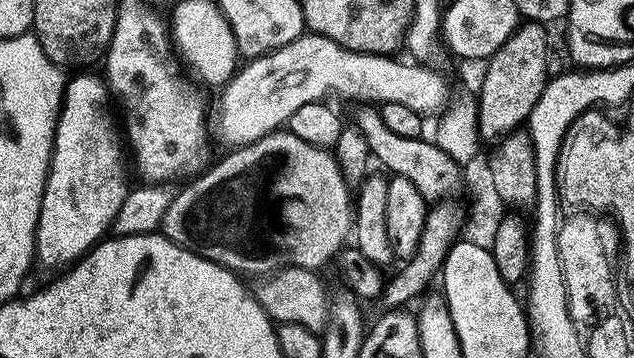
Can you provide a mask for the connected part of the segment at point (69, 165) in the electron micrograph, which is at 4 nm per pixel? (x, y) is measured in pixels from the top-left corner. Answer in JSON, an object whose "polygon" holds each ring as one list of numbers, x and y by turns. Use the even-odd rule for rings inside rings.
{"polygon":[[78,73,65,82,60,115,56,121,52,159,44,186,43,203,40,206,39,228,36,231,36,259,46,267,66,267,80,259,98,243,111,228,118,209,128,192,124,177,122,151,114,131,114,123,108,111,110,99,107,86,96,74]]}

